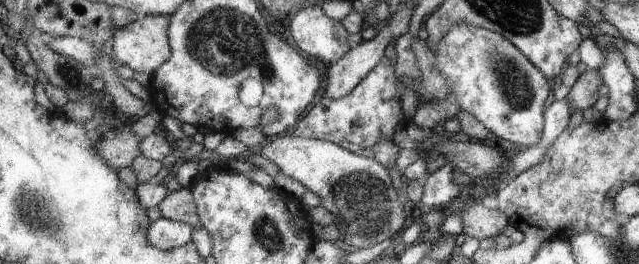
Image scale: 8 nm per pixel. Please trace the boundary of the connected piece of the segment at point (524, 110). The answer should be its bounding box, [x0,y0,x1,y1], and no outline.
[436,23,553,147]

